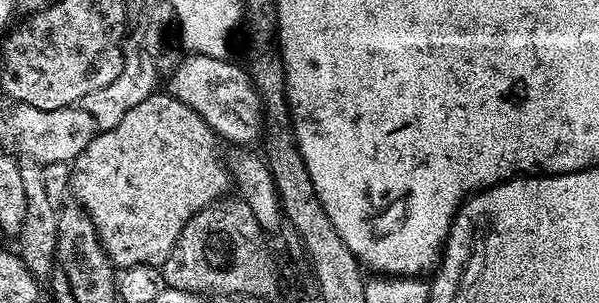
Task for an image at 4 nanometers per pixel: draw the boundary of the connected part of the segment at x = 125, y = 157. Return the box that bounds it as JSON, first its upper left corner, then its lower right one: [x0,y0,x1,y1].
[70,92,232,267]

